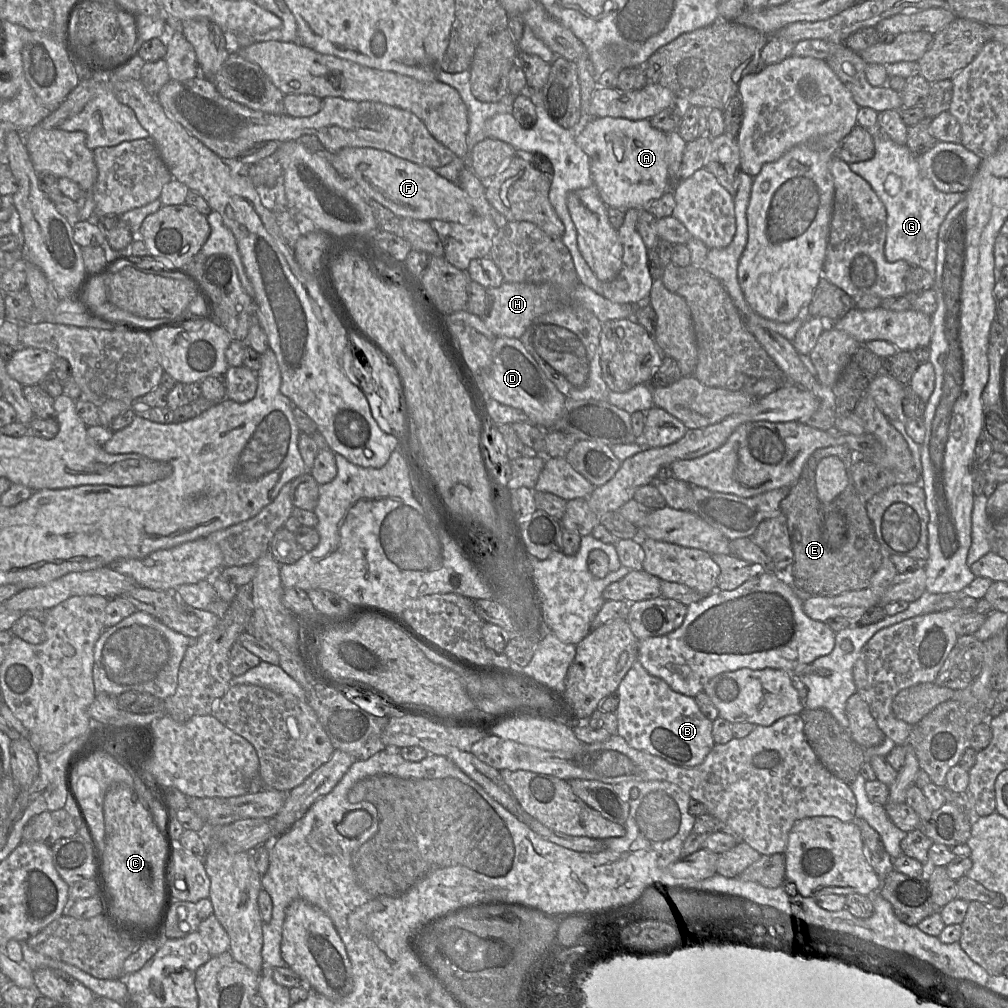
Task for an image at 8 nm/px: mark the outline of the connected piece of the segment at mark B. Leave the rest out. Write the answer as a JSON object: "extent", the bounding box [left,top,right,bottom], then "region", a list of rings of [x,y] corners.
{"extent":[617,660,715,768],"region":[[[638,660],[620,682],[617,694],[617,734],[630,747],[691,768],[701,764],[715,745],[713,722],[701,712],[695,698],[674,691],[664,680],[649,674]]]}

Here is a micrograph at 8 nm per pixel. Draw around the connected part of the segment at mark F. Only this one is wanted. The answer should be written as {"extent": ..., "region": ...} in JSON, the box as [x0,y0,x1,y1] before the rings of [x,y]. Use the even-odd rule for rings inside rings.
{"extent":[327,147,474,223],"region":[[[346,147],[336,154],[327,154],[327,159],[342,178],[355,184],[364,198],[366,195],[376,200],[399,218],[467,223],[474,216],[473,207],[458,183],[438,175],[435,169],[368,147]]]}

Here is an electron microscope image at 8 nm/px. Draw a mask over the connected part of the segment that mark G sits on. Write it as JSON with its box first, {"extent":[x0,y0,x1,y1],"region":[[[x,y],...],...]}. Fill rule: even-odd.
{"extent":[848,125,965,277],"region":[[[878,125],[866,128],[875,144],[875,155],[870,160],[848,163],[851,170],[870,183],[887,212],[887,237],[884,247],[885,258],[889,262],[905,260],[911,266],[919,266],[934,277],[939,229],[949,211],[960,202],[965,193],[945,193],[938,190],[934,183],[921,171],[918,157],[906,144],[895,143]],[[894,174],[901,180],[901,188],[895,195],[886,192],[886,178]]]}

